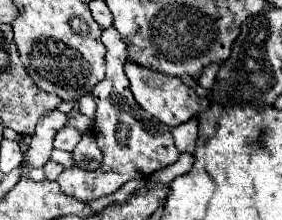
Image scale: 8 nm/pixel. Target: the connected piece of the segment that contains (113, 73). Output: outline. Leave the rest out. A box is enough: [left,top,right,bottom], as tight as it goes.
[57,26,179,204]

